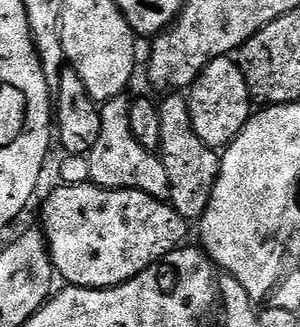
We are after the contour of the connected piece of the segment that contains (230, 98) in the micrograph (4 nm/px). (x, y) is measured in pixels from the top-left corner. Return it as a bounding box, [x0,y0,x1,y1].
[187,57,251,148]

